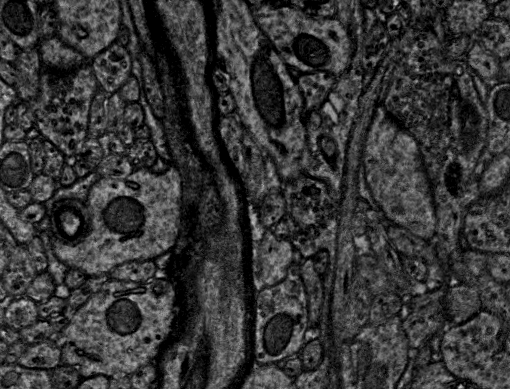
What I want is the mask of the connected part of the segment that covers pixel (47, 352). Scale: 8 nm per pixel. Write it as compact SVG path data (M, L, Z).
M58 338L28 345L17 364L30 369L52 371L62 364L61 343Z

